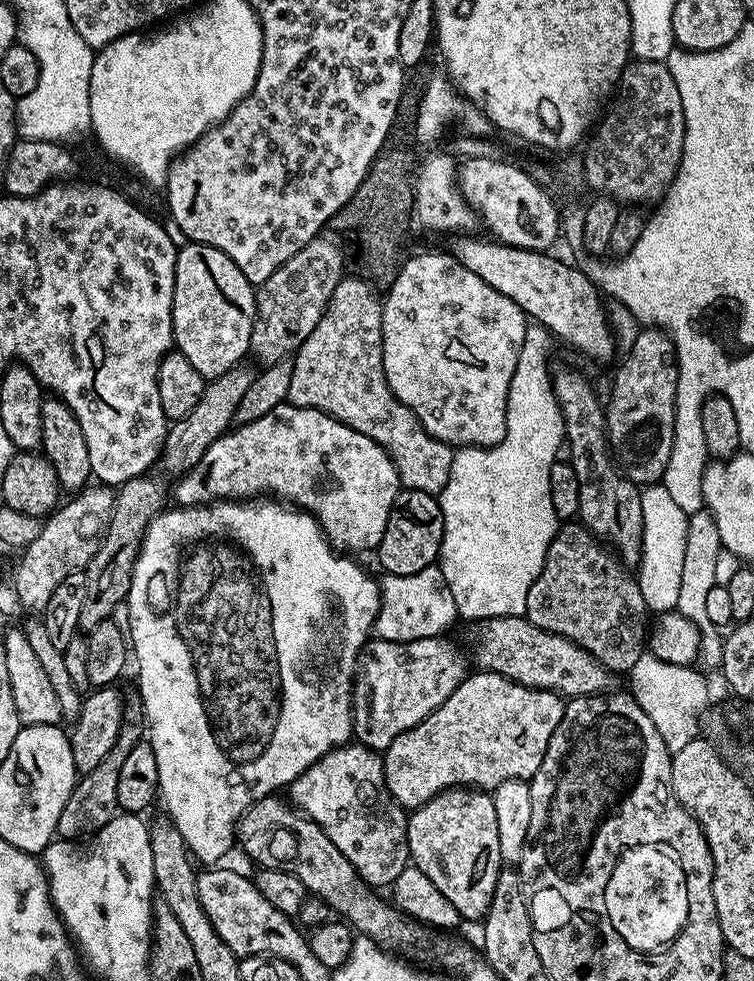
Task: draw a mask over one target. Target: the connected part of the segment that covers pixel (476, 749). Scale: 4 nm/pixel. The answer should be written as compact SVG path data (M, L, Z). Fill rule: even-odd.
M476 670L465 675L454 694L450 694L438 710L410 730L398 734L398 738L394 738L394 742L384 749L384 781L389 794L401 808L415 810L448 788L467 786L491 790L502 786L502 782L531 781L538 766L542 766L542 758L546 758L550 734L554 734L558 722L562 722L564 705L565 701L557 693L527 688L496 672Z

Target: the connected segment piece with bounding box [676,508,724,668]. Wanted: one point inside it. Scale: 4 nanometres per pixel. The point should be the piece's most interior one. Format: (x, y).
(703, 543)

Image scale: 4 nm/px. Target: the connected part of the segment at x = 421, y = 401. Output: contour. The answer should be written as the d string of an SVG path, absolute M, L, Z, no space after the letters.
M447 251L424 252L421 256L409 255L400 267L398 278L394 278L394 282L387 288L382 303L384 306L382 354L384 355L384 373L388 389L416 415L418 422L422 422L422 426L428 433L457 449L492 448L498 442L502 442L506 434L510 378L514 378L514 366L518 366L518 354L522 350L522 342L526 338L526 330L528 329L522 309L514 302L510 302L510 298L506 298L506 294L498 294L498 290L494 290L494 286L486 286L486 282L482 282L482 278L478 278L478 274L474 274L474 270L466 270L466 266L462 266L462 262L455 260Z

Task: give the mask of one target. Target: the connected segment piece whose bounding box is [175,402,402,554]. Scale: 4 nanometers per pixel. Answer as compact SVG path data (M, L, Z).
M287 402L270 410L270 414L262 414L262 418L237 425L219 436L202 454L196 467L183 473L179 480L175 503L180 506L248 498L253 494L283 498L297 509L309 512L320 524L333 549L344 554L379 549L392 503L402 487L394 462L390 462L386 450L382 450L378 442L366 438L366 434L358 434L358 430L317 408L296 408Z

